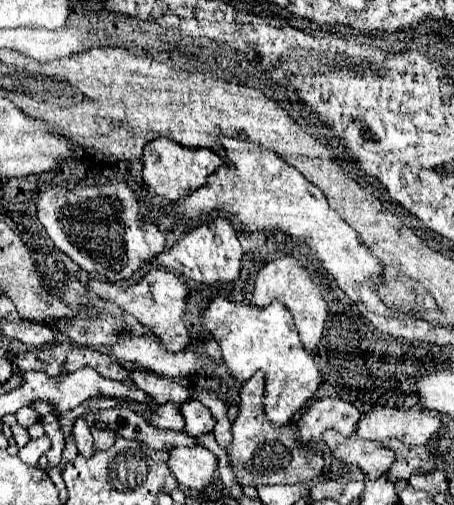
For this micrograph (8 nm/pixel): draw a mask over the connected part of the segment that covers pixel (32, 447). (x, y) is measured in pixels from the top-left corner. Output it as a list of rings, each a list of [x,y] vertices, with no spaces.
[[[42,436],[42,438],[36,438],[36,440],[30,440],[26,446],[20,448],[18,456],[22,462],[30,464],[30,466],[36,466],[38,464],[38,458],[50,448],[50,440],[48,436]]]

